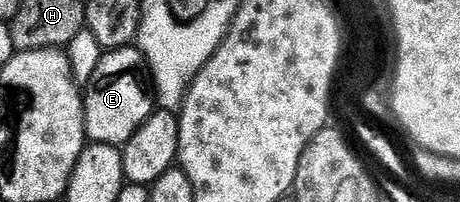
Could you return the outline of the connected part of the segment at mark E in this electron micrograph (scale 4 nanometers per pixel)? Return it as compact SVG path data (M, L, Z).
M127 46L106 50L101 53L98 65L90 76L90 81L84 84L84 103L86 106L86 139L95 144L113 144L124 146L130 140L132 134L146 121L146 117L155 111L156 104L142 89L142 76L144 72L144 59L137 47Z

